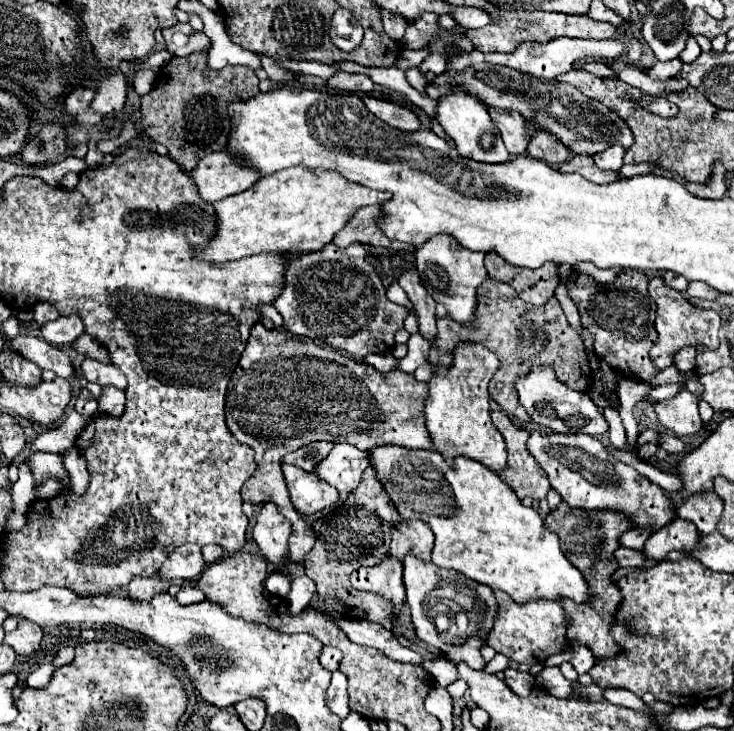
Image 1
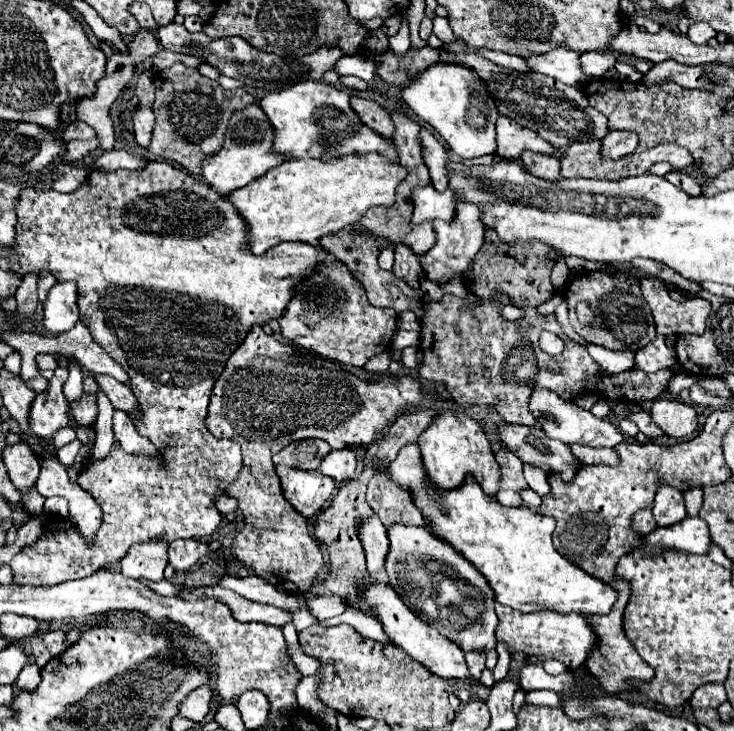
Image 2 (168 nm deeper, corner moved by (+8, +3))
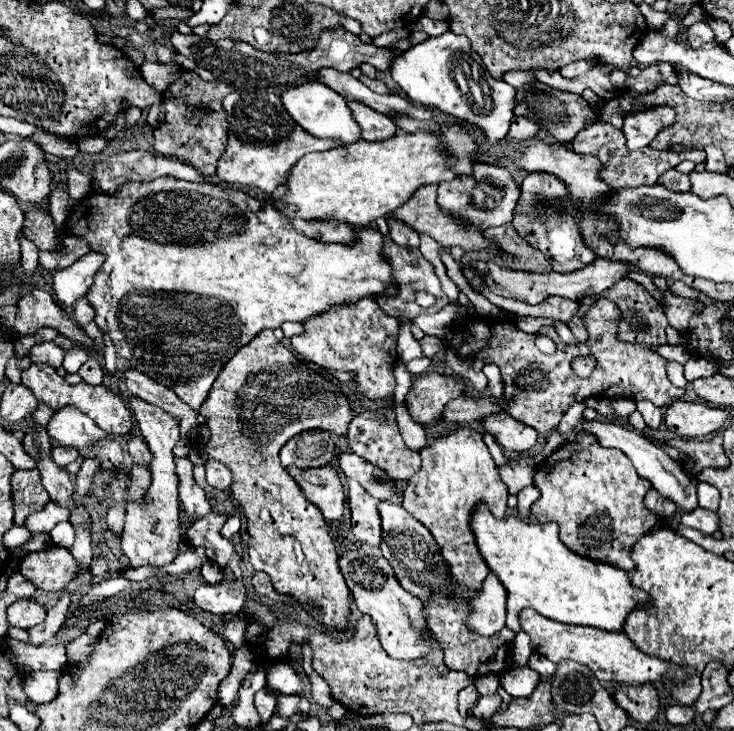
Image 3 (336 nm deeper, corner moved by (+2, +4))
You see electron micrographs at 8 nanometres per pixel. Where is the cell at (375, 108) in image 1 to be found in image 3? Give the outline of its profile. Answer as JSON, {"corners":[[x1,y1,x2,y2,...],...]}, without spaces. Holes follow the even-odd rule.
{"corners":[[348,102,348,106,350,106,356,122,362,126,364,140,380,142,380,140,388,140,390,136,396,134,398,126,384,114,368,108,366,104,358,104,358,102]]}

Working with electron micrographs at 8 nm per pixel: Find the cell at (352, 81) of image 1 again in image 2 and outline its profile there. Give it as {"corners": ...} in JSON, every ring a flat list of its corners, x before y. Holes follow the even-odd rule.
{"corners":[[350,75,350,77,340,77,340,85,346,89,356,89,356,91,366,91,366,81]]}

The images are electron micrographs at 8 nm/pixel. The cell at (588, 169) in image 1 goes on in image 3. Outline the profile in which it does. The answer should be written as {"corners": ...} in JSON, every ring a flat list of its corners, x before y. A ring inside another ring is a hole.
{"corners":[[596,122,588,128,584,128,582,132,578,132,578,136,572,142,572,150,578,154,592,154,600,160,602,168,600,168,600,178,610,186,610,188,622,188,622,186,642,186,642,184,656,184,658,176,670,168,674,168,676,164,684,162,684,160,692,160,694,164,704,162,706,154,700,148,692,148,686,152,674,152,674,150,654,150,650,146,640,148,638,152,630,152,626,148,626,138,622,134,622,130,614,128,612,124,606,122]]}

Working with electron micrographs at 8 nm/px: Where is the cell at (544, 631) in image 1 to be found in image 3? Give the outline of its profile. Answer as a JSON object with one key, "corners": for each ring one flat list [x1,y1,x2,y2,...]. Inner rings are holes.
{"corners":[[522,610,520,616,522,630,532,640,532,652,538,656,546,656,554,664,560,662,578,662,588,666,594,676,600,682,660,682,664,674,670,678,682,680,682,676,690,676,690,668,674,668,672,664,666,664,664,660,656,660,652,656,646,656,644,652,638,652,638,648,628,640,628,636,620,632,608,632,602,628,592,626,572,626,562,624,550,618,540,616,534,610]]}

